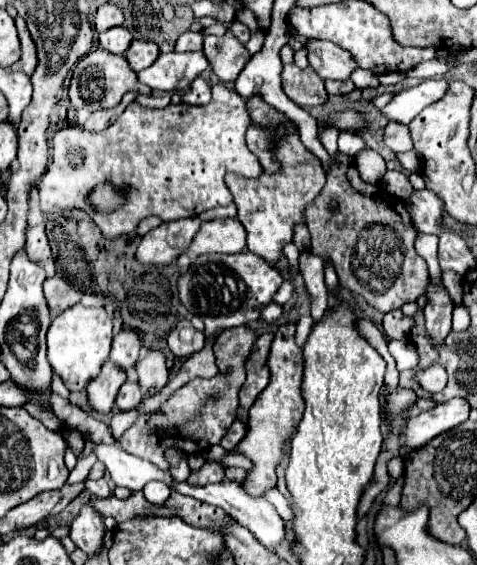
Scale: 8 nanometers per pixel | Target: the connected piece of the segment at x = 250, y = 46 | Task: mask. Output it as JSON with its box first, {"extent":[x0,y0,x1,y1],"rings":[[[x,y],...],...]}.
{"extent":[245,31,265,56],"rings":[[[251,31],[249,42],[245,45],[251,56],[261,50],[265,39],[265,33],[262,31]]]}

